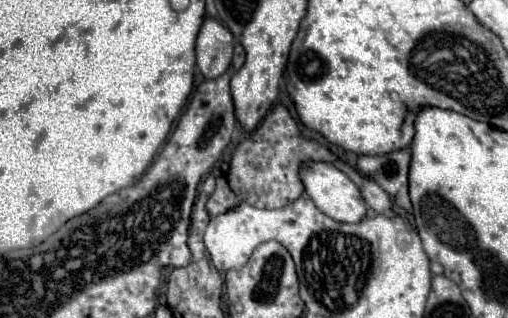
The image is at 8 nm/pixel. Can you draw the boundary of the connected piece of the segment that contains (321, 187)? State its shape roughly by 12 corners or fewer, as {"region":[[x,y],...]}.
{"region":[[331,163],[301,169],[307,195],[331,219],[359,223],[367,205]]}

